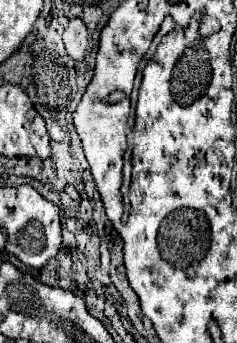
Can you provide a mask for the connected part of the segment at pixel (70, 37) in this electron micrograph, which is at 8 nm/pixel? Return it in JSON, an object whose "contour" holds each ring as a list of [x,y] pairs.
{"contour":[[[72,18],[64,30],[64,46],[66,52],[80,60],[88,52],[88,30],[80,18]]]}

